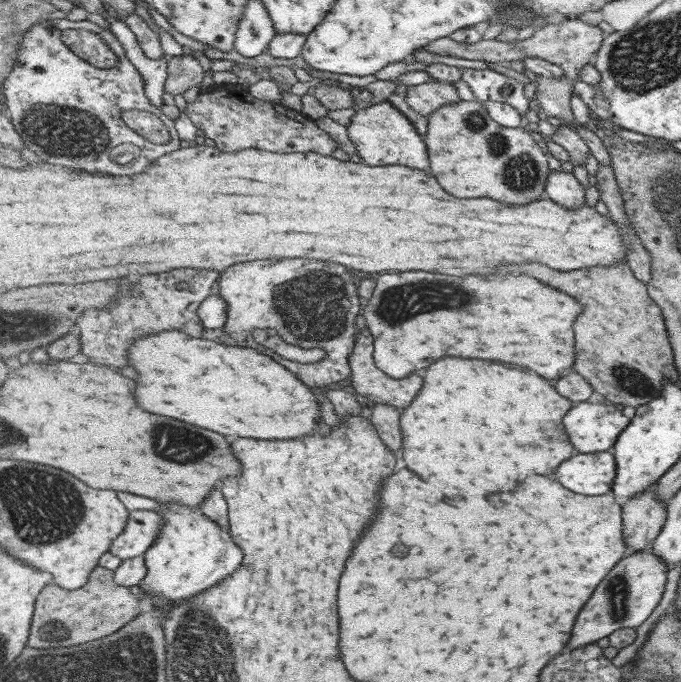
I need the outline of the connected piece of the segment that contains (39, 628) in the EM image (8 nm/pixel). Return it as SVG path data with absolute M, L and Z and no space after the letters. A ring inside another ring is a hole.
M97 566L91 582L82 589L63 590L55 584L47 586L37 602L35 622L31 628L31 648L71 648L115 634L134 621L146 609L128 586L119 586L115 577L115 570Z

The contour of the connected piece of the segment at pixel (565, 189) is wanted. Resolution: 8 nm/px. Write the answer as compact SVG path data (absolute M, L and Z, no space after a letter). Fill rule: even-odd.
M551 170L549 180L546 184L547 192L551 200L569 208L577 210L585 205L585 186L573 176L573 173L563 172L562 170Z

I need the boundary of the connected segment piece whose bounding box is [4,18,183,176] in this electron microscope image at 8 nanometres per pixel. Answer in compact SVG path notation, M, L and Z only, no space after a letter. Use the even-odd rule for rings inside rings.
M66 18L45 20L45 22L37 22L33 28L29 28L25 38L21 40L19 60L17 60L13 72L5 79L4 89L9 118L16 126L17 132L23 137L26 146L36 153L40 160L49 162L49 164L61 165L78 171L87 170L89 174L133 176L133 174L145 172L147 166L153 165L163 155L179 150L183 144L175 126L176 120L171 120L169 116L163 118L163 122L169 126L172 136L169 144L149 142L121 120L121 112L124 110L136 108L153 112L155 106L151 104L151 100L147 96L146 83L141 72L127 56L123 44L116 34L111 29L103 29L87 19L81 21L71 21ZM67 29L85 29L97 32L111 46L111 50L117 54L119 63L115 67L101 69L77 56L63 40L63 30ZM125 144L133 144L137 148L133 148L132 157L125 158L123 164L117 164L113 158L113 150L119 146L125 146Z

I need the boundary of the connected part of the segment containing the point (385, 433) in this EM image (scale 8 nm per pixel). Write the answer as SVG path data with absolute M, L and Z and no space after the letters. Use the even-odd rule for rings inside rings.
M375 404L371 420L382 436L383 442L391 450L401 450L403 448L403 432L401 432L401 416L397 408L391 405Z

